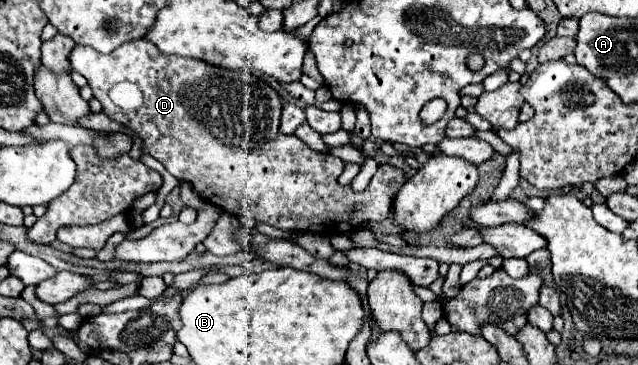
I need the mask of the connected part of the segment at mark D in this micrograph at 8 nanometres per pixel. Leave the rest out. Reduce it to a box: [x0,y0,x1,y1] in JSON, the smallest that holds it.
[70,39,406,235]

